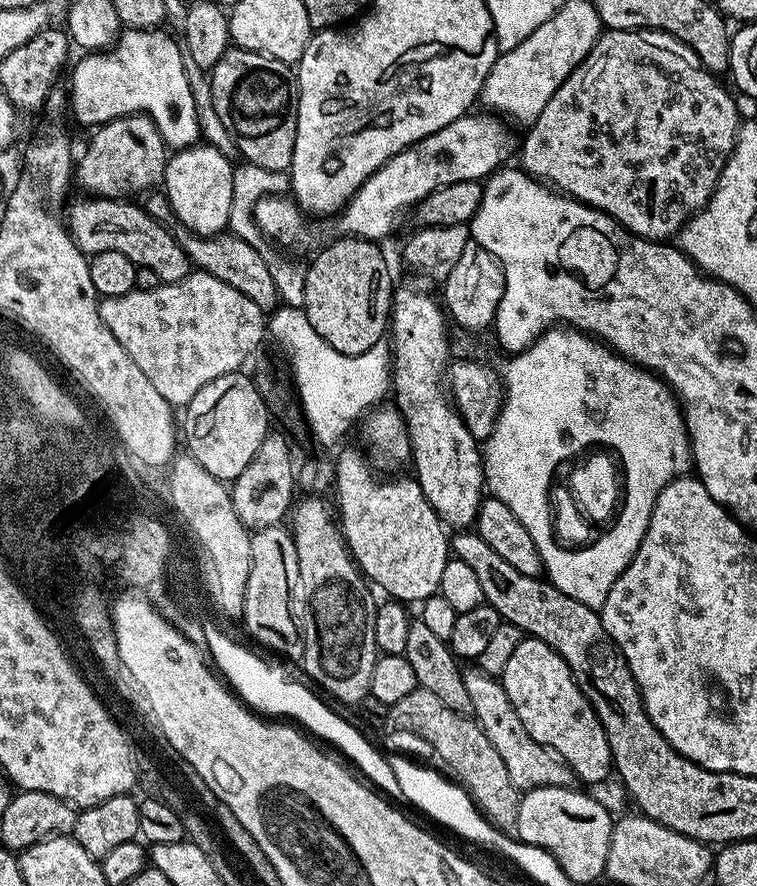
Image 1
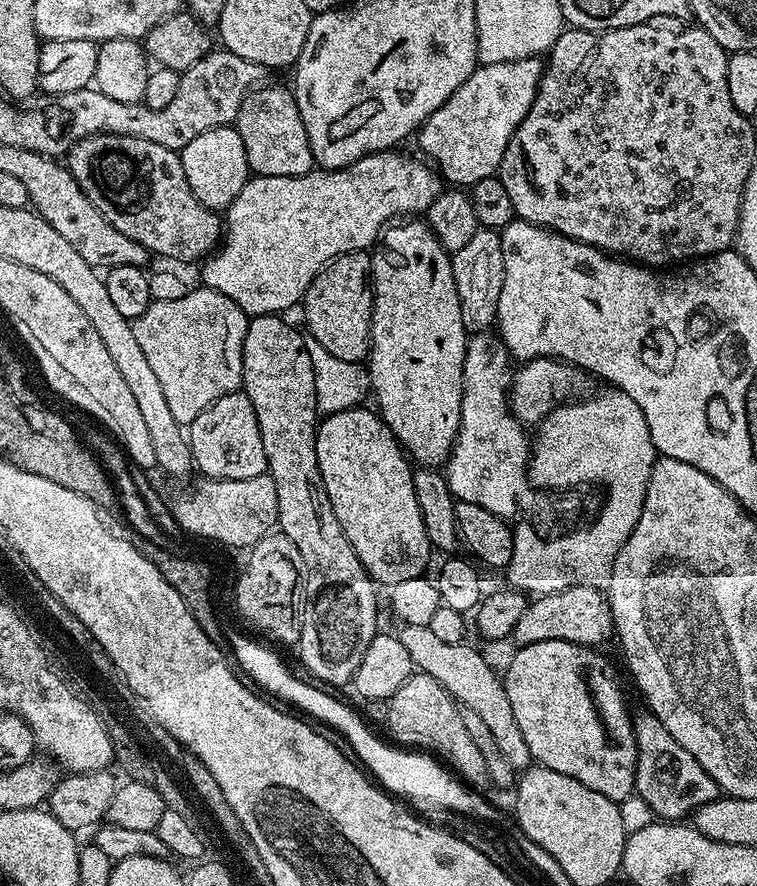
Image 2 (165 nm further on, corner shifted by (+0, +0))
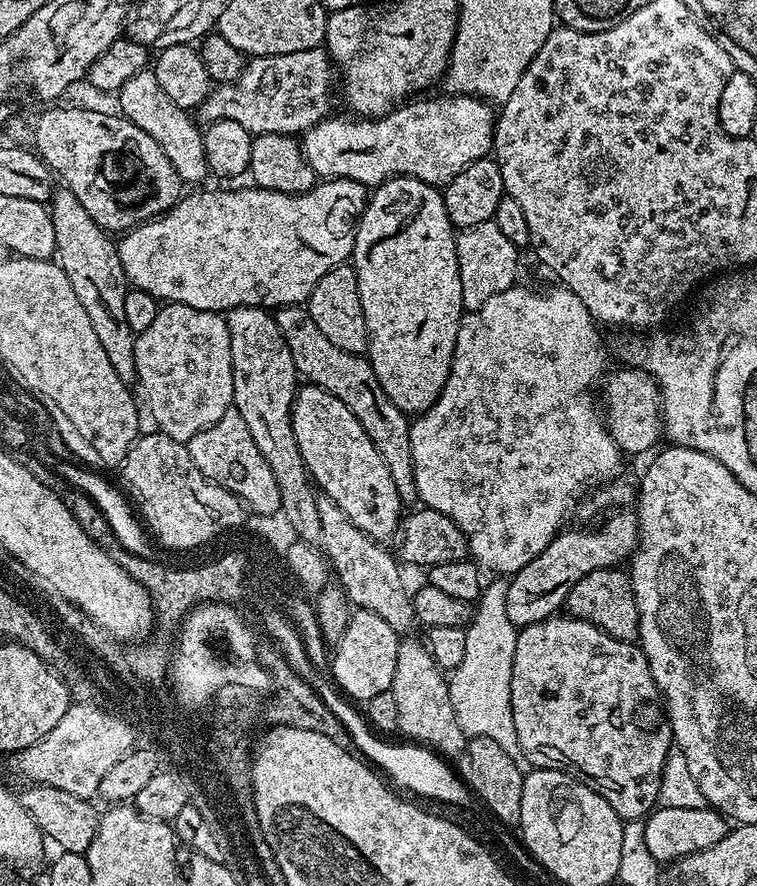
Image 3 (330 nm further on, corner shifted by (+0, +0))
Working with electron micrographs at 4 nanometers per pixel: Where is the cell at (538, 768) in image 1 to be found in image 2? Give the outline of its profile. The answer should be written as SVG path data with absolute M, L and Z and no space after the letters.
M400 624L394 632L398 642L410 653L413 665L419 671L430 674L452 695L453 700L463 707L474 710L483 719L485 726L489 727L491 735L498 745L498 752L502 758L515 770L524 770L529 767L530 757L526 738L522 738L522 730L514 722L514 709L510 706L510 698L506 698L504 682L499 671L488 665L488 660L476 648L471 648L468 642L451 644L442 642L436 637L428 626L410 626Z

